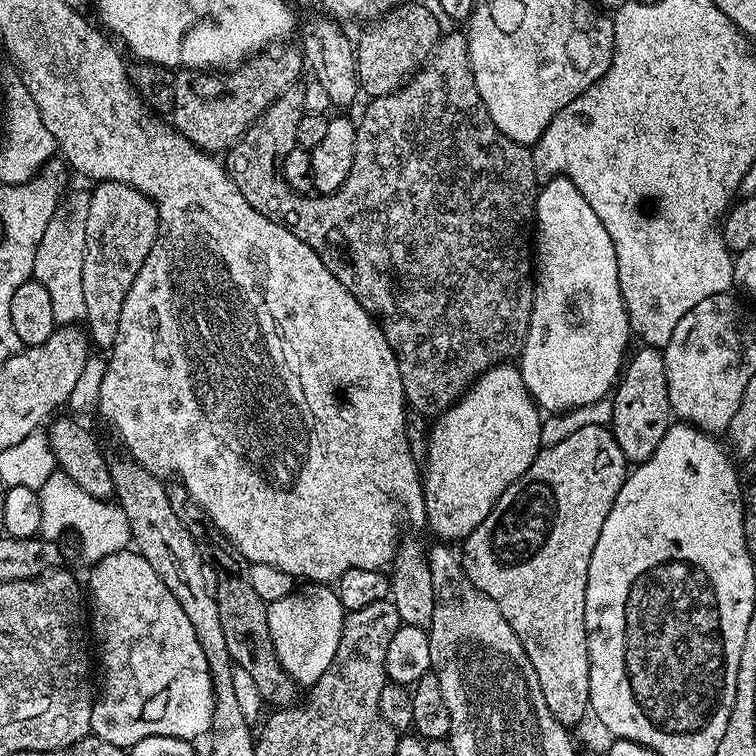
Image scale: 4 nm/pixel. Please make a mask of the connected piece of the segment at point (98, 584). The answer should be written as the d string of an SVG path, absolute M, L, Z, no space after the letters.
M139 551L115 552L102 558L95 568L92 600L90 596L90 632L100 639L105 680L104 689L101 692L99 689L92 706L91 735L106 738L106 742L114 742L114 746L125 750L151 736L173 736L192 742L195 736L203 732L205 735L212 727L212 711L216 705L212 673L178 598Z

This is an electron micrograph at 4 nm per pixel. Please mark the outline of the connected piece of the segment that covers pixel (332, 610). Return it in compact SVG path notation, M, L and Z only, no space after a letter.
M324 586L321 592L313 596L291 594L268 604L268 625L270 638L274 642L274 650L278 654L278 662L296 681L297 685L315 686L328 672L334 662L334 654L338 654L338 642L344 629L345 610L331 587Z

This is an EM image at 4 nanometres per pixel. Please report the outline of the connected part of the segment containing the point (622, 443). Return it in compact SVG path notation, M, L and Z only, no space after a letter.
M640 346L634 352L631 353L611 397L610 427L622 454L629 462L648 460L652 456L654 450L659 448L674 416L668 397L668 371L664 365L663 351L656 346Z

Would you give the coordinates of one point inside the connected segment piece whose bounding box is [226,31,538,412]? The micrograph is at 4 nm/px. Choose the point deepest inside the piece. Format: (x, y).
(431, 236)

